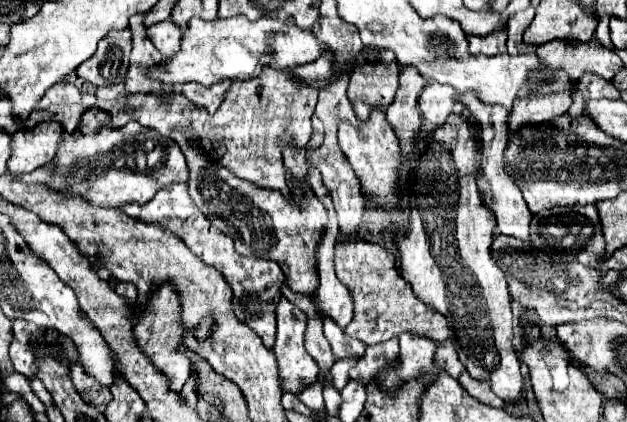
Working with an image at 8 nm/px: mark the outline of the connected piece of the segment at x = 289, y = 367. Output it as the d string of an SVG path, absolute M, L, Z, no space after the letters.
M281 298L279 304L277 304L277 340L275 340L273 352L275 352L275 358L277 358L279 380L281 380L283 392L299 394L305 386L317 382L319 366L305 350L305 344L303 344L305 328L307 328L307 316L295 304L291 304L287 298Z

